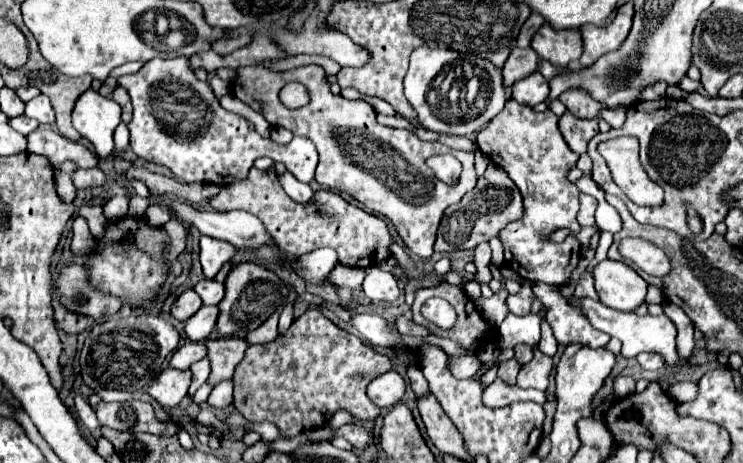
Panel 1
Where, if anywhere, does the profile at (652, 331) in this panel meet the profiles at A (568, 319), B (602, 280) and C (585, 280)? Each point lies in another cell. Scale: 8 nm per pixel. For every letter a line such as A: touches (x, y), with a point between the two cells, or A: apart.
A: touches (590, 323)
B: touches (612, 307)
C: touches (587, 297)

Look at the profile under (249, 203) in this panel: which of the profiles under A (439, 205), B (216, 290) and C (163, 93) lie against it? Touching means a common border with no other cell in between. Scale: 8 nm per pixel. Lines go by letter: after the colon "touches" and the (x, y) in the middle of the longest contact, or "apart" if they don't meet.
A: touches (376, 214)
B: apart
C: touches (238, 179)

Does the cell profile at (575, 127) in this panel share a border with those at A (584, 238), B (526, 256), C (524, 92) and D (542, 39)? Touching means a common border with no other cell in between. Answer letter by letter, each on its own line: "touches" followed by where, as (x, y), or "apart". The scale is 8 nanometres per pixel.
A: apart
B: touches (564, 139)
C: apart
D: apart

